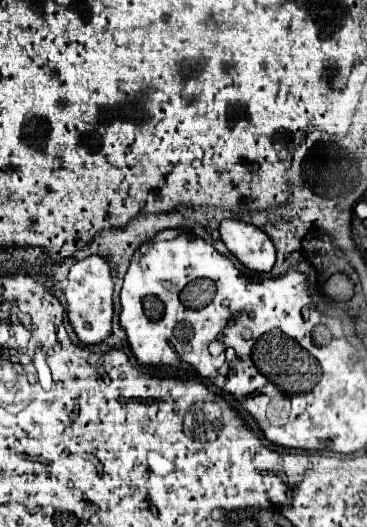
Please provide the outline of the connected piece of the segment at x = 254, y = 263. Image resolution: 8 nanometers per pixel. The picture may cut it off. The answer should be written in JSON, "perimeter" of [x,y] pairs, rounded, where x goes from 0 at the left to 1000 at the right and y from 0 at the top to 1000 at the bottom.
{"perimeter":[[[608,417],[597,440],[619,474],[629,474],[662,505],[695,516],[738,516],[749,501],[749,467],[738,467],[717,436],[651,417]]]}

